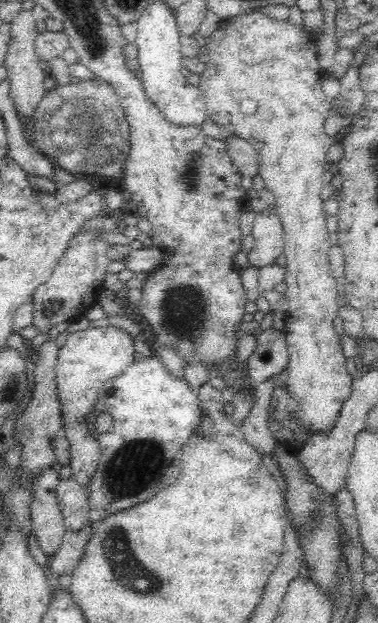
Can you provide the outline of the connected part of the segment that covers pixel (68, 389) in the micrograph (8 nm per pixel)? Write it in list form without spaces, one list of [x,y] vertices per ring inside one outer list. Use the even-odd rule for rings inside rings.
[[[112,325],[97,328],[87,326],[85,330],[70,332],[65,344],[58,350],[55,366],[56,391],[60,402],[64,438],[69,440],[72,477],[86,488],[91,483],[101,459],[99,442],[92,436],[93,430],[87,420],[96,403],[100,388],[108,380],[119,376],[135,360],[134,342],[131,335]]]

